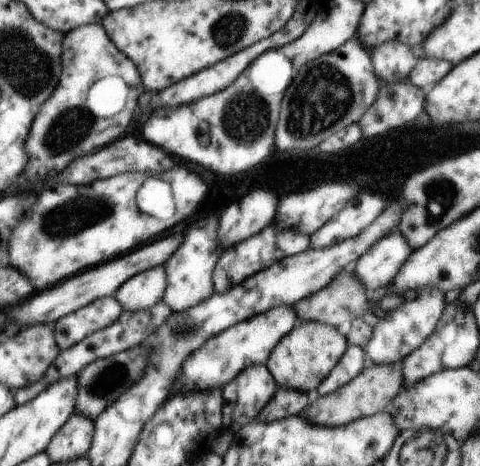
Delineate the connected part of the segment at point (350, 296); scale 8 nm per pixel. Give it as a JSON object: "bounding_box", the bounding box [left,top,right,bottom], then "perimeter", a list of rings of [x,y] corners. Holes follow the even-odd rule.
{"bounding_box":[292,274,379,349],"perimeter":[[[355,274],[347,277],[341,285],[331,285],[331,287],[322,287],[307,298],[295,302],[292,307],[297,309],[298,322],[319,322],[330,323],[337,326],[339,323],[351,323],[347,331],[348,345],[356,345],[364,349],[364,345],[369,341],[372,334],[372,327],[379,321],[371,310],[369,294],[363,284],[359,283]],[[354,276],[354,277],[353,277]]]}

